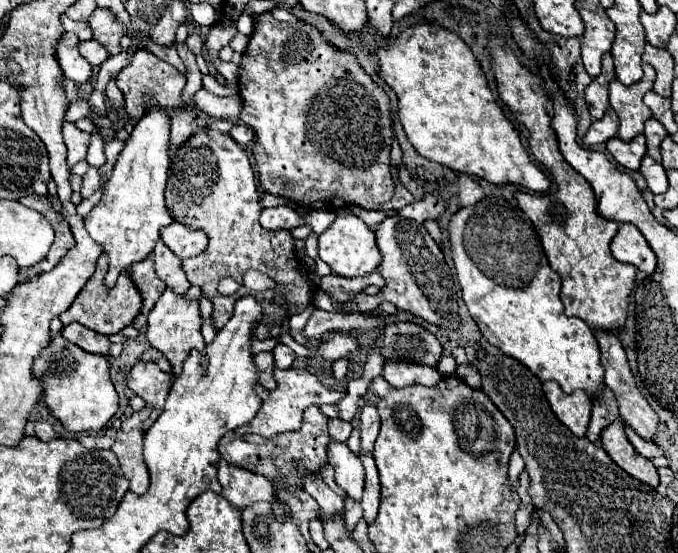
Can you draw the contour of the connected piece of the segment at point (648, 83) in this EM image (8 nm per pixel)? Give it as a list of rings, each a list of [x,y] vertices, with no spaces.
[[[644,65],[644,77],[634,85],[622,85],[618,79],[610,83],[610,107],[620,119],[618,137],[622,141],[632,141],[644,131],[644,123],[652,117],[650,109],[644,105],[642,95],[648,93],[654,85],[656,71],[652,65]]]

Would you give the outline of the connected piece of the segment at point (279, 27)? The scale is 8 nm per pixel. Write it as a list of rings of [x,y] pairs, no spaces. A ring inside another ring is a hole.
[[[262,13],[254,25],[254,33],[250,37],[248,49],[244,51],[242,63],[240,63],[240,95],[244,99],[244,109],[240,111],[240,119],[250,125],[256,131],[256,145],[252,147],[256,165],[258,165],[258,177],[260,185],[264,187],[266,193],[288,197],[300,207],[306,209],[324,209],[324,211],[334,211],[340,209],[342,205],[360,205],[364,209],[378,209],[380,205],[388,203],[394,195],[394,183],[390,177],[390,149],[392,149],[392,113],[390,113],[390,99],[386,91],[374,83],[374,79],[360,67],[356,55],[352,51],[336,49],[328,39],[320,33],[318,27],[314,27],[308,21],[296,21],[296,23],[278,23],[270,13]]]

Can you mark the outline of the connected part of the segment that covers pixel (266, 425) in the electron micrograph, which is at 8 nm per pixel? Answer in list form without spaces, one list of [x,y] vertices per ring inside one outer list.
[[[304,367],[276,369],[274,371],[274,379],[278,383],[278,389],[276,391],[270,391],[270,397],[266,401],[262,401],[260,411],[256,413],[256,417],[248,425],[236,429],[238,435],[258,433],[262,437],[272,437],[272,435],[278,435],[278,433],[284,433],[284,431],[296,431],[302,425],[302,413],[304,413],[306,407],[310,407],[310,405],[322,405],[322,403],[338,403],[344,397],[344,393],[326,389],[318,381],[318,377],[312,375]]]

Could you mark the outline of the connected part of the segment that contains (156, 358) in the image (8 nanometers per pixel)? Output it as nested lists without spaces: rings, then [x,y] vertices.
[[[150,347],[150,349],[146,349],[146,351],[140,355],[140,359],[142,359],[142,361],[154,361],[154,363],[158,363],[158,365],[160,365],[160,369],[162,369],[162,371],[166,371],[168,375],[172,373],[172,367],[168,365],[168,359],[166,359],[158,349],[152,349],[152,347]]]

